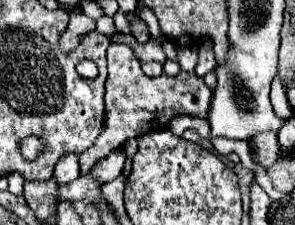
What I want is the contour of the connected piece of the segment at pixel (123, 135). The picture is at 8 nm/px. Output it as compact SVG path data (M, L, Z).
M111 44L107 50L109 60L109 78L105 82L105 110L107 120L103 134L95 140L91 150L85 150L79 156L81 174L87 174L99 160L107 158L113 150L123 148L129 138L139 138L149 134L151 130L165 130L169 122L179 116L199 116L205 118L211 104L211 88L199 78L195 72L179 72L177 76L167 76L165 72L157 78L149 78L143 74L139 60L133 50L125 44Z

